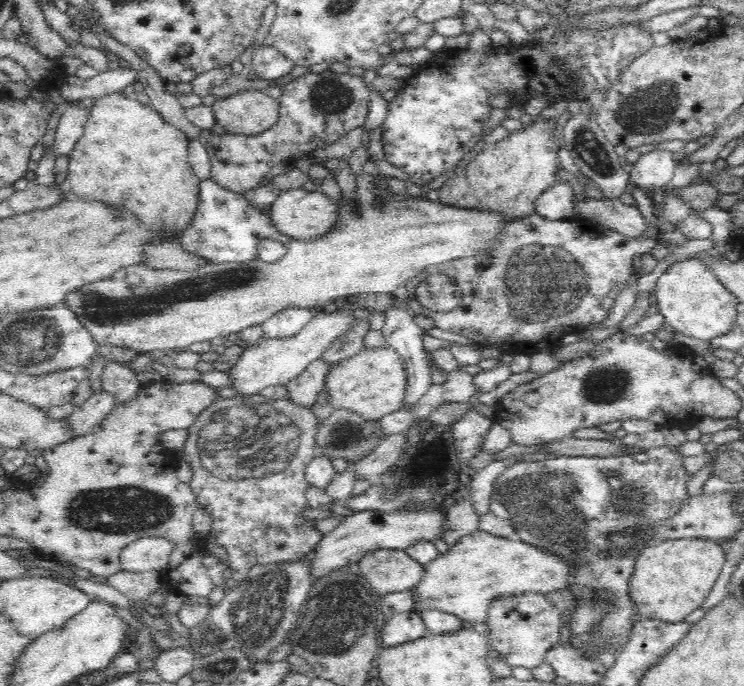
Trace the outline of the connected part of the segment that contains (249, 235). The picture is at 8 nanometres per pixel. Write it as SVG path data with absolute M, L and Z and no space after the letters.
M212 179L201 181L199 187L199 198L196 211L192 220L188 222L188 226L180 233L178 241L182 245L182 249L188 253L189 257L194 256L194 261L198 267L204 266L224 266L235 264L250 264L259 259L258 244L262 240L278 240L284 246L294 240L291 236L280 232L272 218L272 206L256 207L252 200L246 198L246 194L234 193L230 190L222 188Z

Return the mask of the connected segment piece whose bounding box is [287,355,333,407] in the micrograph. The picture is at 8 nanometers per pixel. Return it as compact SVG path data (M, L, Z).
M323 355L314 360L299 377L287 384L289 397L293 398L294 402L300 402L308 407L313 406L318 392L326 388L328 373L332 367L333 364L328 362Z

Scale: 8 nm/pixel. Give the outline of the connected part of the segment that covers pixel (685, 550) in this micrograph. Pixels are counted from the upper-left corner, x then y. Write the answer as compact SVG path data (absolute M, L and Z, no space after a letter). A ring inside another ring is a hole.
M676 539L645 546L638 550L628 582L628 594L636 613L643 619L668 623L684 622L696 608L701 608L718 580L726 545L704 539Z

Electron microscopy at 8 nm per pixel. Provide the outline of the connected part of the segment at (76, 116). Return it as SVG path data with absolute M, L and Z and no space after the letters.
M68 103L65 113L60 117L54 136L54 149L58 155L69 155L74 151L84 131L85 115L88 108L81 109L76 103Z

